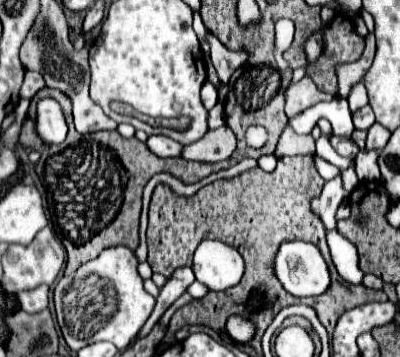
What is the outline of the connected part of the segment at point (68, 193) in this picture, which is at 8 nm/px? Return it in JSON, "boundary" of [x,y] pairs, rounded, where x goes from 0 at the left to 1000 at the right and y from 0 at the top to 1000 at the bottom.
{"boundary":[[[105,246],[100,275],[130,269],[160,303],[160,325],[170,342],[170,387],[150,409],[120,409],[90,387],[85,370],[85,308],[70,303],[70,325],[55,342],[50,403],[60,415],[85,415],[100,426],[95,465],[105,465],[100,504],[120,543],[120,588],[125,616],[135,627],[140,661],[165,695],[170,728],[160,768],[180,768],[210,734],[240,723],[270,689],[315,689],[340,700],[345,678],[345,605],[355,532],[365,510],[395,487],[420,476],[420,487],[450,499],[455,510],[475,510],[475,448],[460,443],[395,443],[380,431],[360,398],[340,387],[305,387],[290,364],[280,370],[235,370],[235,375],[195,375],[180,347],[180,286],[165,263],[130,246]]]}

